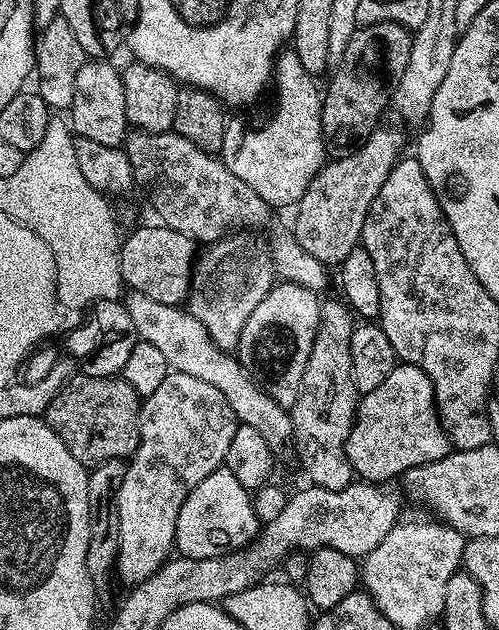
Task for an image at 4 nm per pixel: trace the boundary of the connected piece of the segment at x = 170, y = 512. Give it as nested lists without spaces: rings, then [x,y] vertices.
[[[170,370],[155,393],[144,396],[139,413],[139,445],[128,460],[123,485],[117,490],[119,553],[116,578],[126,585],[145,581],[168,562],[175,551],[175,521],[187,493],[225,462],[231,437],[239,426],[227,397],[191,377]]]

